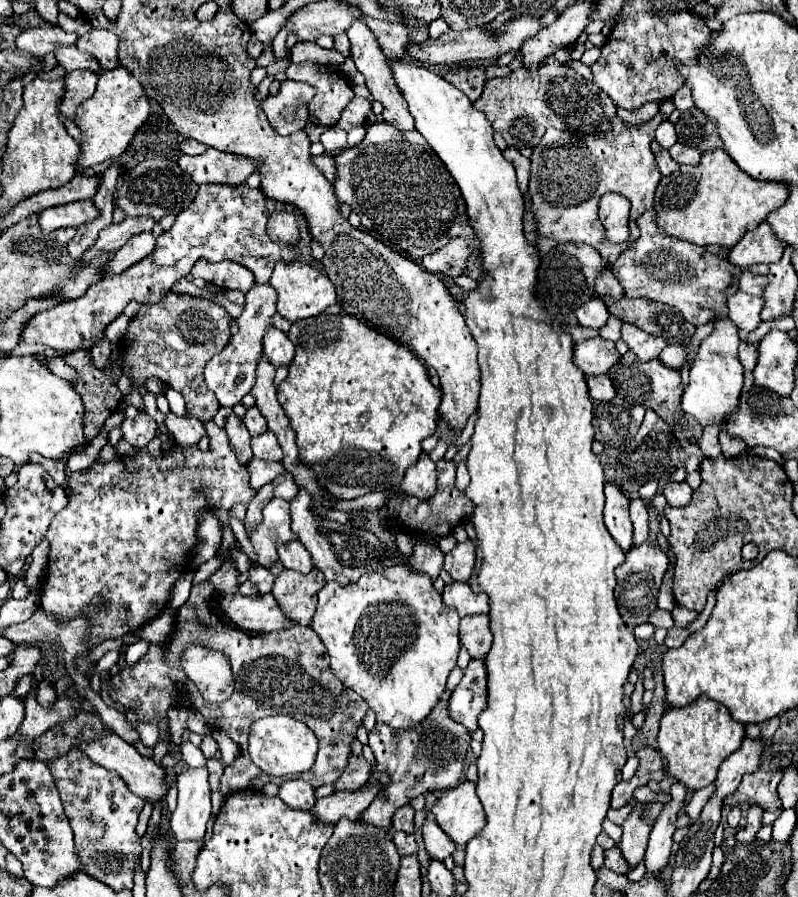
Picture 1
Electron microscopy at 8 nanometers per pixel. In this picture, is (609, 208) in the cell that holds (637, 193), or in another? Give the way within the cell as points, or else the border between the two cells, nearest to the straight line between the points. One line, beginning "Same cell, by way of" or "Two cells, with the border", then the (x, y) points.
Two cells, with the border (630, 220), (630, 201), (625, 196), (615, 192), (604, 194), (598, 201), (597, 215), (599, 215), (601, 225), (603, 226), (603, 235), (606, 236)

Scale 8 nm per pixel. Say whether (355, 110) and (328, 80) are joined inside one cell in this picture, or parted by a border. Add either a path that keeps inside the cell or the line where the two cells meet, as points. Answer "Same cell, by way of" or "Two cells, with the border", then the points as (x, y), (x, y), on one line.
Two cells, with the border (336, 127), (336, 124), (340, 120), (342, 111), (353, 100), (355, 96)

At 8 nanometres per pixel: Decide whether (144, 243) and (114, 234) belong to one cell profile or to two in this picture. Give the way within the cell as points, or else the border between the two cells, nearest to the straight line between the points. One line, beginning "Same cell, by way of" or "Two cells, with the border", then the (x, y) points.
Two cells, with the border (113, 253), (122, 248), (132, 236), (151, 231)

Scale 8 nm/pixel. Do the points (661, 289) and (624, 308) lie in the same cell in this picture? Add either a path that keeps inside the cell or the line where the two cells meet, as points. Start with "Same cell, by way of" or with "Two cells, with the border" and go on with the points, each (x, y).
Two cells, with the border (625, 295), (628, 298), (647, 298), (656, 302), (663, 302), (673, 307), (673, 309), (678, 309), (684, 315), (684, 318), (695, 327)

